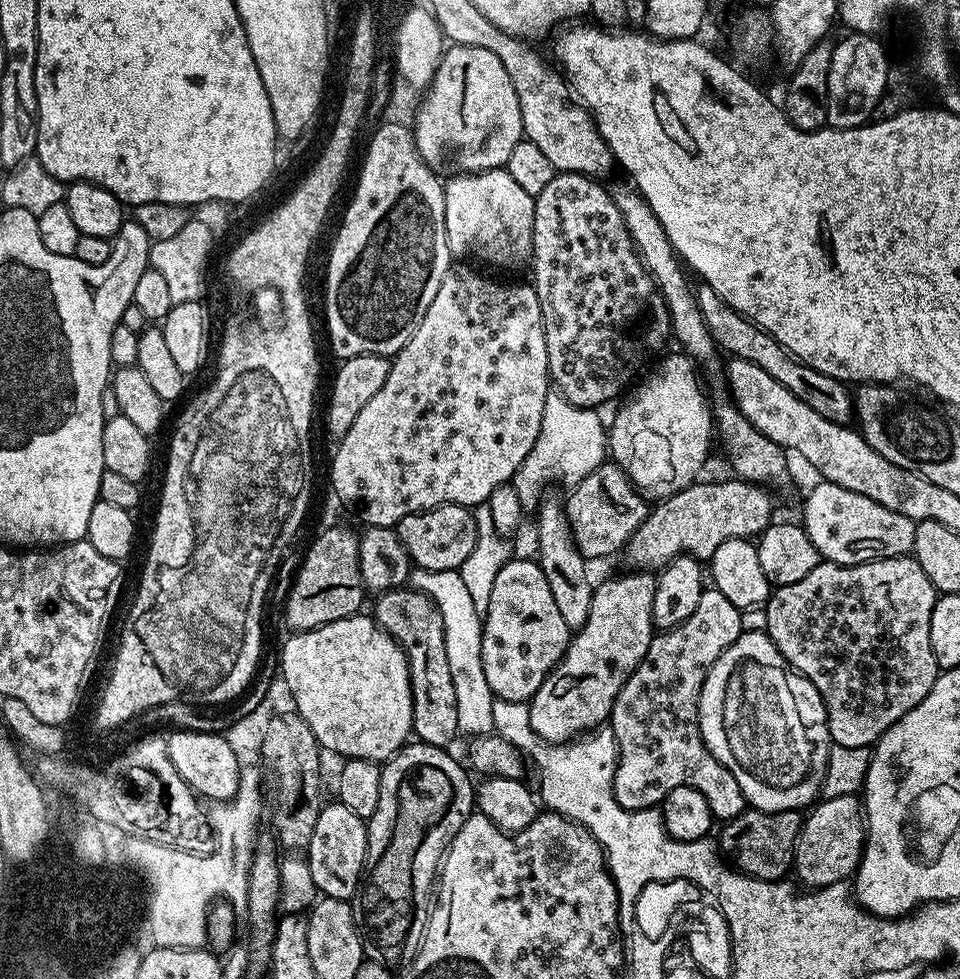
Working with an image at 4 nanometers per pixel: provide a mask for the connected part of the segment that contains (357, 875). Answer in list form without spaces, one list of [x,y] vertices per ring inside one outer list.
[[[338,802],[325,803],[314,826],[314,838],[310,838],[306,849],[306,861],[317,893],[321,897],[351,901],[360,887],[367,853],[368,826],[365,820]]]

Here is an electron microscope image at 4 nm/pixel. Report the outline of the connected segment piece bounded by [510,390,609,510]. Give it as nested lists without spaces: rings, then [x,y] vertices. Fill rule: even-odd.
[[[549,391],[542,410],[542,426],[538,438],[510,481],[517,490],[524,510],[539,508],[545,495],[544,487],[551,480],[556,484],[574,486],[582,482],[582,478],[594,474],[594,470],[598,470],[598,466],[605,463],[609,455],[609,433],[606,431],[606,420],[600,414],[595,408],[574,406],[574,402],[570,402],[558,391]]]

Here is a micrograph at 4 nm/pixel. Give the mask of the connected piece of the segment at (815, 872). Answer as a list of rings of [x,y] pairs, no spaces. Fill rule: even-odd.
[[[854,795],[821,799],[807,815],[803,817],[794,846],[792,862],[794,876],[795,872],[797,876],[795,879],[808,890],[845,883],[860,867],[860,857],[864,854],[866,817],[861,797]]]

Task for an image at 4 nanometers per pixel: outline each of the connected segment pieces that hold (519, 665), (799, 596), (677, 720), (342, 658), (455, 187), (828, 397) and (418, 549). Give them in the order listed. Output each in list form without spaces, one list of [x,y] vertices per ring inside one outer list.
[[[509,558],[496,572],[493,578],[493,589],[490,595],[490,604],[488,613],[483,616],[483,634],[482,634],[482,667],[485,670],[486,680],[489,683],[492,695],[495,699],[505,700],[506,702],[514,702],[515,704],[523,704],[532,699],[532,695],[538,690],[538,686],[542,686],[542,682],[548,675],[552,673],[552,667],[564,657],[564,652],[568,648],[570,639],[570,629],[566,626],[566,621],[562,618],[562,614],[558,611],[558,605],[555,604],[554,598],[550,595],[550,582],[546,582],[546,574],[540,569],[539,563],[535,559],[532,560],[515,560]]]
[[[911,555],[895,556],[885,560],[867,560],[864,564],[821,562],[818,566],[814,566],[814,570],[810,570],[810,574],[806,574],[806,578],[802,578],[798,582],[779,585],[771,593],[766,603],[768,637],[778,646],[784,659],[801,676],[805,676],[824,699],[824,705],[828,711],[826,727],[833,745],[841,744],[851,748],[866,748],[875,745],[881,734],[890,730],[890,726],[894,726],[894,722],[898,722],[898,718],[902,718],[902,714],[906,714],[914,706],[918,706],[918,702],[922,702],[922,698],[926,698],[926,694],[934,686],[938,675],[934,650],[930,650],[930,614],[936,605],[937,595],[936,588],[930,582],[930,578],[926,578],[922,566],[918,566],[918,562]]]
[[[713,586],[705,587],[702,598],[698,598],[698,606],[686,622],[673,628],[665,628],[653,635],[650,646],[638,662],[638,666],[626,678],[622,690],[618,690],[618,698],[614,698],[610,727],[612,737],[616,740],[616,769],[612,775],[612,793],[626,810],[633,812],[639,808],[656,808],[666,798],[674,786],[690,786],[710,802],[712,819],[716,822],[727,822],[746,810],[746,801],[742,794],[742,786],[738,786],[734,774],[726,770],[710,754],[700,733],[700,695],[702,686],[710,674],[710,670],[718,662],[721,654],[740,637],[744,631],[741,609],[720,593]]]
[[[357,614],[347,616],[338,622],[330,622],[321,628],[311,628],[308,632],[297,632],[289,635],[289,640],[285,642],[284,649],[279,649],[279,671],[284,676],[286,682],[290,684],[290,690],[294,694],[296,703],[296,712],[310,726],[314,738],[320,743],[321,748],[337,751],[338,754],[349,760],[375,760],[377,762],[386,762],[399,752],[405,744],[409,743],[412,731],[412,683],[408,673],[408,659],[406,654],[400,648],[400,643],[388,632],[385,632],[371,615]]]
[[[491,168],[485,172],[456,174],[452,181],[444,184],[446,206],[446,234],[453,257],[469,256],[484,264],[497,264],[500,268],[512,268],[529,259],[534,242],[534,206],[536,197],[526,194],[504,168]]]
[[[701,283],[699,287],[695,289],[696,302],[702,312],[702,318],[706,318],[706,326],[721,353],[732,352],[728,354],[735,359],[754,362],[754,366],[762,366],[762,370],[766,370],[766,374],[770,374],[774,382],[782,382],[782,386],[786,386],[786,390],[790,390],[794,398],[802,398],[802,402],[806,402],[810,410],[818,410],[822,418],[833,420],[836,424],[847,425],[849,423],[854,412],[854,400],[850,392],[844,389],[847,387],[841,381],[830,378],[796,359],[766,329],[753,324],[741,312],[736,312],[708,284]]]
[[[443,504],[402,518],[394,531],[415,567],[428,571],[454,571],[466,562],[466,558],[476,548],[478,520],[472,514],[472,508],[464,508],[460,504]]]

